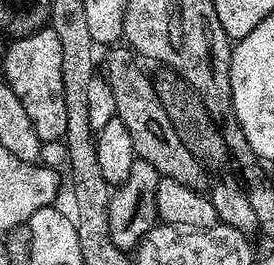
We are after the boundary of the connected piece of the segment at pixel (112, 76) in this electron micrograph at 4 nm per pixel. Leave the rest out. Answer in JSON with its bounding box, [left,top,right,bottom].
[103,45,211,192]

